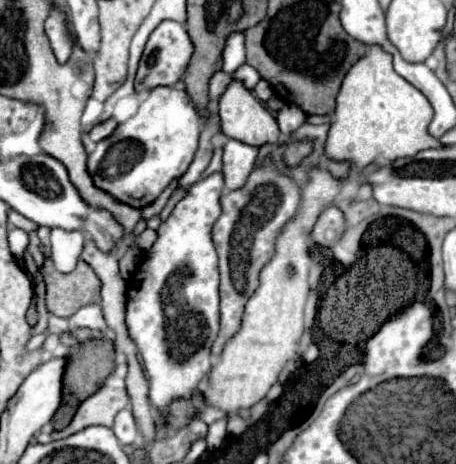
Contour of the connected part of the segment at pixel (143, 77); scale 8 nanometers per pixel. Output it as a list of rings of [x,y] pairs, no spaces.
[[[162,21],[152,31],[152,35],[146,43],[146,49],[142,53],[138,73],[136,73],[136,91],[142,93],[142,91],[150,91],[160,85],[166,85],[166,87],[176,85],[182,79],[182,75],[186,73],[186,67],[192,59],[192,53],[194,53],[194,47],[192,47],[192,41],[186,33],[186,27],[176,21]]]

